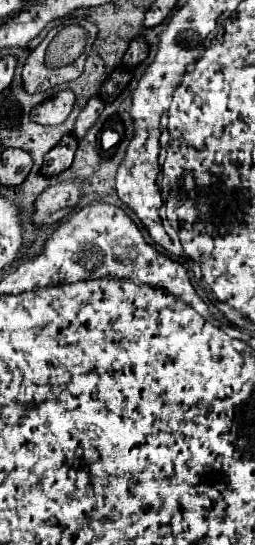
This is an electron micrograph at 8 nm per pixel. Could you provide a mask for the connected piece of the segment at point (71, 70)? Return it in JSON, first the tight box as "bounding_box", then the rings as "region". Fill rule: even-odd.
{"bounding_box":[22,30,90,94],"region":[[[52,30],[52,32],[42,40],[42,44],[28,56],[28,60],[26,60],[24,68],[22,68],[22,86],[24,86],[24,90],[30,92],[30,94],[38,94],[38,92],[46,92],[46,90],[50,90],[50,88],[62,86],[62,84],[66,84],[66,82],[70,82],[70,80],[76,80],[76,78],[82,74],[84,60],[86,60],[86,56],[88,56],[86,52],[88,52],[90,44],[86,46],[84,54],[82,54],[78,60],[74,60],[72,64],[68,64],[68,66],[64,66],[64,68],[60,68],[60,70],[50,70],[50,68],[46,68],[46,64],[44,64],[44,52],[46,52],[48,42],[52,40],[54,32],[56,32],[56,30]]]}

